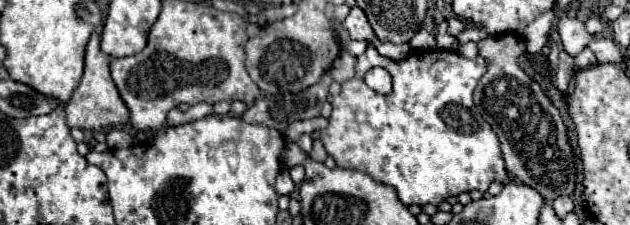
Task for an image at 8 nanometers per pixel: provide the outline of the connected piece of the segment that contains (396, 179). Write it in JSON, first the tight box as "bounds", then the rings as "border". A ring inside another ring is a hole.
{"bounds":[320,44,510,204],"border":[[[370,44],[356,62],[356,76],[342,84],[342,92],[332,100],[332,116],[328,128],[320,134],[320,140],[326,152],[336,160],[340,168],[360,170],[374,178],[378,184],[392,186],[398,192],[402,204],[440,204],[450,196],[458,196],[462,192],[480,190],[486,192],[492,180],[500,180],[504,184],[510,182],[510,176],[504,166],[502,150],[498,136],[492,132],[490,124],[480,116],[474,106],[474,88],[478,78],[486,72],[488,62],[482,56],[464,58],[458,52],[450,50],[424,50],[410,52],[408,58],[394,62],[378,54],[378,50]],[[374,68],[386,68],[392,74],[394,90],[388,96],[376,94],[372,88],[364,84],[364,74]]]}

